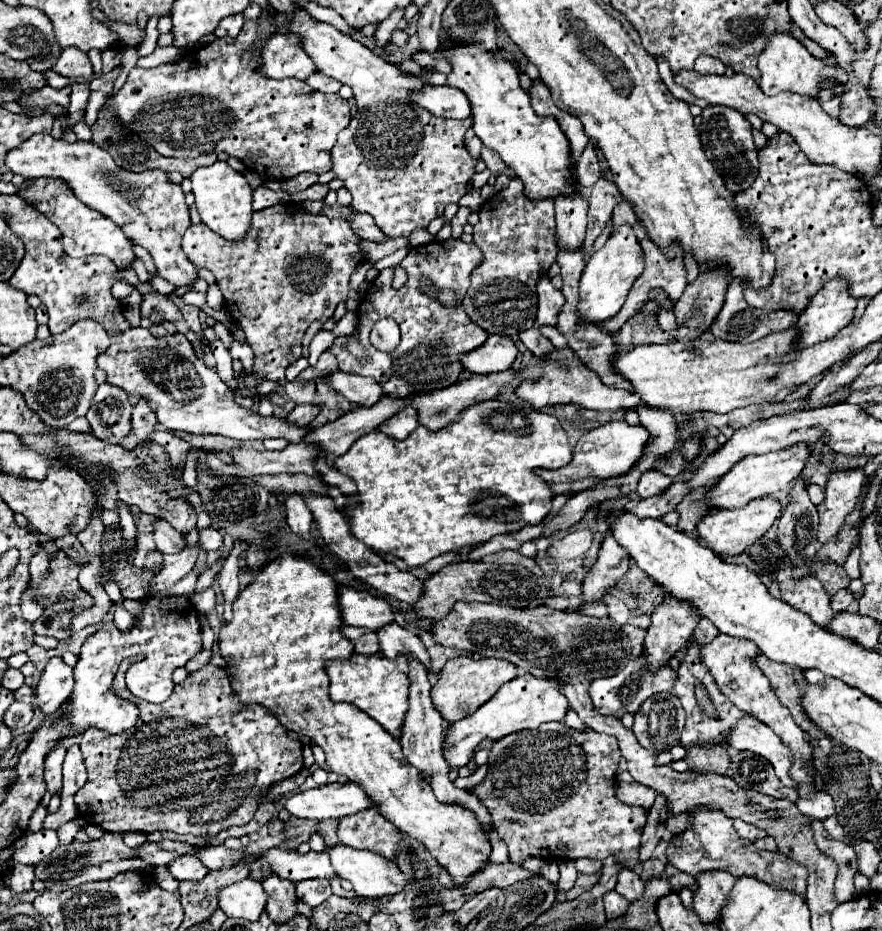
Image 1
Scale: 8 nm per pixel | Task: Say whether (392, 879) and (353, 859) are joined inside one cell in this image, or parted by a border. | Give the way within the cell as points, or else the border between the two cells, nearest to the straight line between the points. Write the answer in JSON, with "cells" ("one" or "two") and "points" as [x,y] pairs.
{"cells":"one","points":[[375,868]]}

